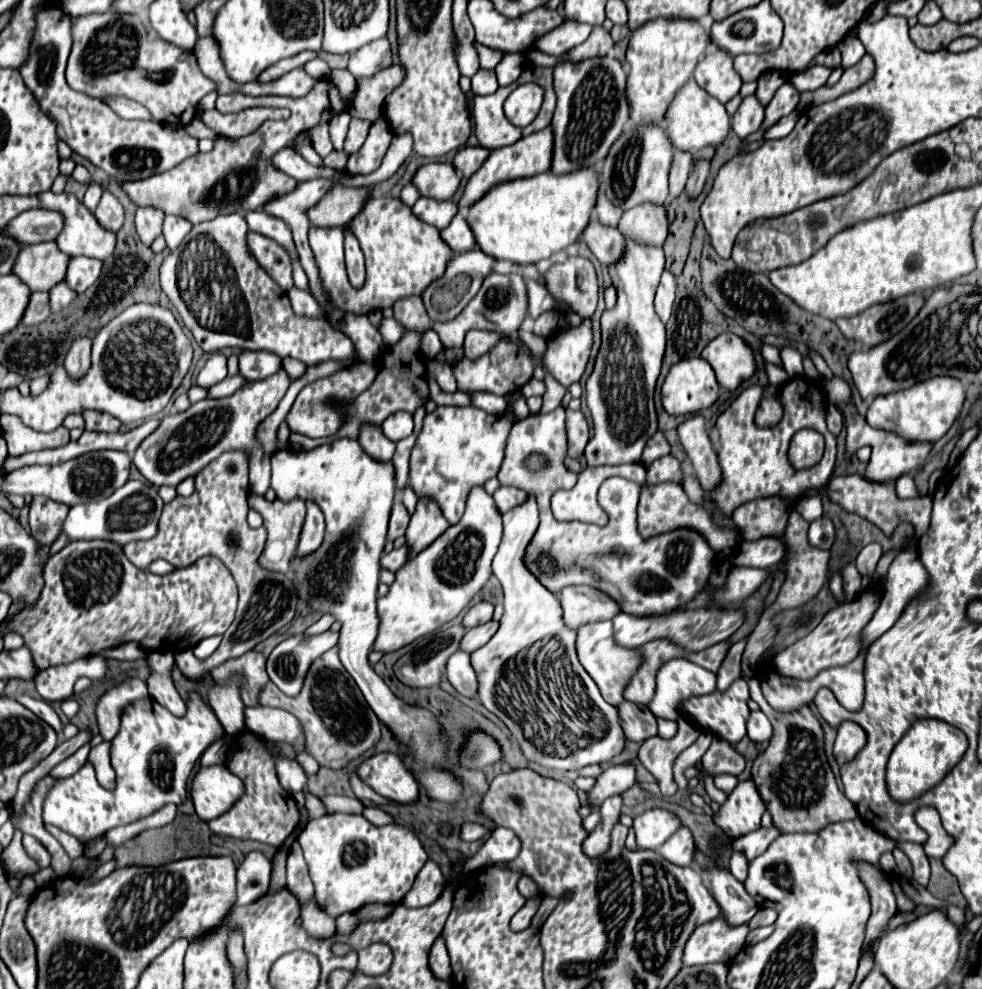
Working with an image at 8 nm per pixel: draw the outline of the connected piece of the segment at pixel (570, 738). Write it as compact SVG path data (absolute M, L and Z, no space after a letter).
M528 498L526 504L502 514L502 520L504 536L498 554L494 556L492 572L500 580L504 590L504 614L500 618L500 628L490 638L490 642L472 652L472 666L480 680L478 698L490 712L494 712L510 728L522 754L530 762L538 762L546 768L560 772L580 770L590 764L608 762L614 756L618 756L626 744L626 734L620 724L618 708L602 698L596 682L578 662L574 648L576 632L564 624L560 600L556 598L556 594L544 588L540 580L536 580L536 576L524 564L526 548L540 526L534 498Z

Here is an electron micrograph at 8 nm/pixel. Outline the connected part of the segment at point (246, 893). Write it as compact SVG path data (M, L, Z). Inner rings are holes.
M250 852L236 870L236 905L248 905L268 892L270 860L262 852Z

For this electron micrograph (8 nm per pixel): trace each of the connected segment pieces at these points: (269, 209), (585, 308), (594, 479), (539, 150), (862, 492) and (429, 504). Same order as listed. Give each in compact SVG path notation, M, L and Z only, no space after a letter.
M308 180L308 182L300 182L292 192L288 194L280 194L280 196L272 196L264 206L262 206L262 212L270 214L270 216L276 216L280 220L284 220L292 234L294 234L294 244L296 244L296 251L306 272L306 275L309 279L309 289L310 289L310 280L320 280L318 276L318 267L316 262L314 262L314 255L312 254L311 248L308 248L308 228L310 228L310 220L308 220L308 210L324 196L324 192L328 192L328 188L332 188L334 184L328 182L328 180Z
M572 256L566 262L554 264L546 274L544 274L544 286L550 290L550 294L566 304L572 306L572 310L576 314L580 314L582 318L590 318L596 310L596 302L598 302L598 276L596 270L592 266L592 262L588 258L582 256Z
M622 464L622 466L594 466L594 468L586 468L580 472L580 478L578 478L578 484L572 488L572 490L558 490L554 496L552 496L552 512L554 512L554 518L558 520L584 520L584 522L592 522L598 526L605 526L608 523L608 516L598 506L596 502L596 492L600 488L600 484L610 478L610 476L620 476L620 478L626 478L626 480L634 480L638 484L644 482L646 478L646 468L644 464Z
M550 126L540 130L540 132L534 132L530 136L524 136L520 142L516 142L512 146L492 150L488 160L482 164L482 168L466 180L462 196L458 200L458 210L468 210L472 204L476 204L480 200L480 196L484 196L490 188L498 186L502 182L516 180L516 178L530 178L530 176L548 172L550 158L552 158L552 132L550 132Z
M858 474L852 476L840 476L840 478L832 478L826 486L822 488L812 488L806 490L802 494L802 498L810 498L810 496L822 496L826 494L834 504L840 504L844 510L848 512L856 512L858 516L870 520L872 524L876 524L888 538L892 536L894 528L900 522L910 522L914 526L915 534L921 537L930 524L930 512L932 512L932 500L930 496L922 496L922 498L912 498L912 500L898 500L894 494L894 482L888 484L866 484L866 480Z
M422 496L406 530L406 542L412 548L412 556L432 544L432 540L436 540L448 526L450 524L448 520L444 520L436 500L432 500L430 496Z

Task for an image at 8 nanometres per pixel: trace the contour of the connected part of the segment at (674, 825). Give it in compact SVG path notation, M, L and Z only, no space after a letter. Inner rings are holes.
M650 808L634 818L634 832L638 848L656 850L660 848L676 830L680 828L680 818L662 808Z

